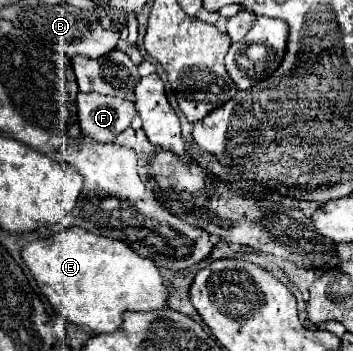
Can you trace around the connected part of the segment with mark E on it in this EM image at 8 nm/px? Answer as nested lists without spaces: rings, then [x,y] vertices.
[[[68,228],[46,240],[30,242],[22,250],[22,258],[48,302],[72,324],[86,326],[94,334],[106,334],[120,328],[124,312],[152,312],[168,308],[168,290],[162,282],[158,266],[152,260],[138,256],[128,244],[120,240],[96,236],[82,228]]]

